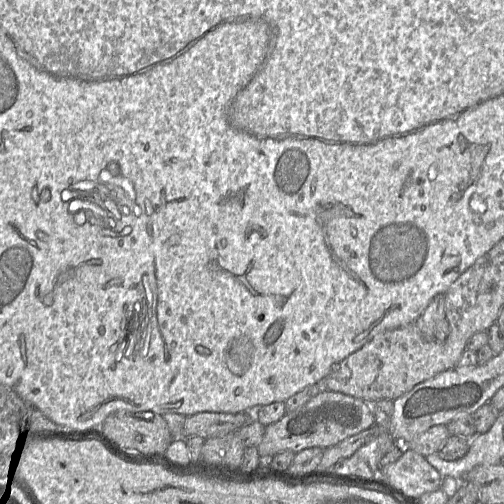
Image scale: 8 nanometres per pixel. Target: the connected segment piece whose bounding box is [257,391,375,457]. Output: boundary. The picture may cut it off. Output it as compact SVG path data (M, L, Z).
M321 391L298 409L286 413L279 421L266 427L257 446L260 457L275 456L283 451L294 454L312 447L330 448L358 434L375 423L374 413L366 401L342 392Z

